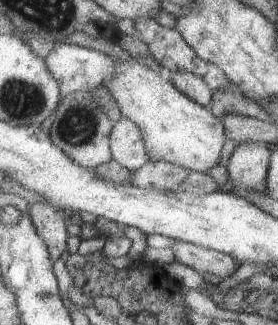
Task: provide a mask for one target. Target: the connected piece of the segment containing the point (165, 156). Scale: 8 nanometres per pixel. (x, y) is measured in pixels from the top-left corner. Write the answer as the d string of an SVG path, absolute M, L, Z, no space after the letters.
M118 60L114 78L108 80L107 87L112 90L123 116L132 119L140 127L152 161L169 162L205 173L220 164L220 157L224 158L228 136L224 134L222 119L203 103L192 100L178 90L170 82L167 73L152 70L135 60Z

